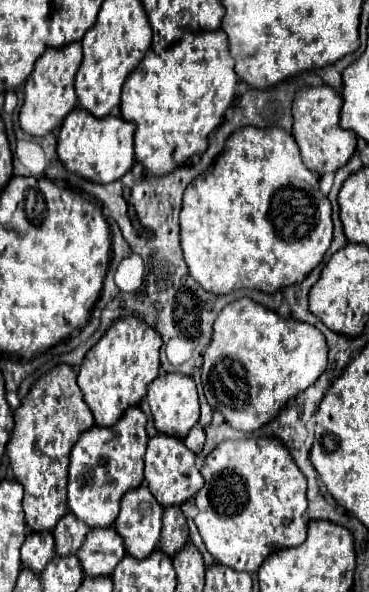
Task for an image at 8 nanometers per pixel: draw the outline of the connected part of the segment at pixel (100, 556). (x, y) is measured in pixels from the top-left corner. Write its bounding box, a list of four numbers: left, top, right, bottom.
[76,526,126,576]

